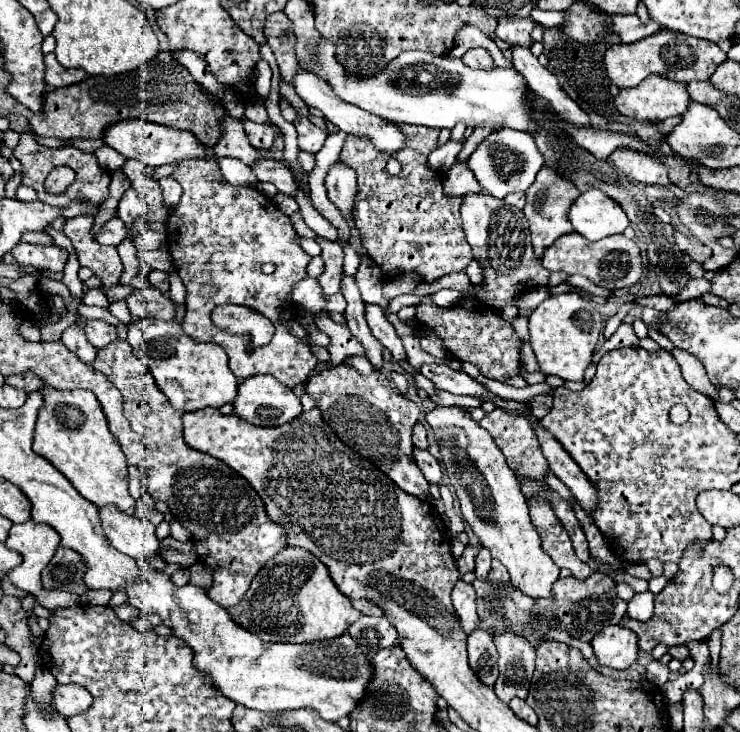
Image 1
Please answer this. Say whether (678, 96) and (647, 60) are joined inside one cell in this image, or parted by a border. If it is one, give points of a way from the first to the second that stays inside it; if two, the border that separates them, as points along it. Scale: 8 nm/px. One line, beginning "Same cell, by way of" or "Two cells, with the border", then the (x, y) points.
Two cells, with the border (620, 88), (637, 87), (646, 77), (654, 73), (661, 73), (672, 81), (679, 81), (688, 85)

